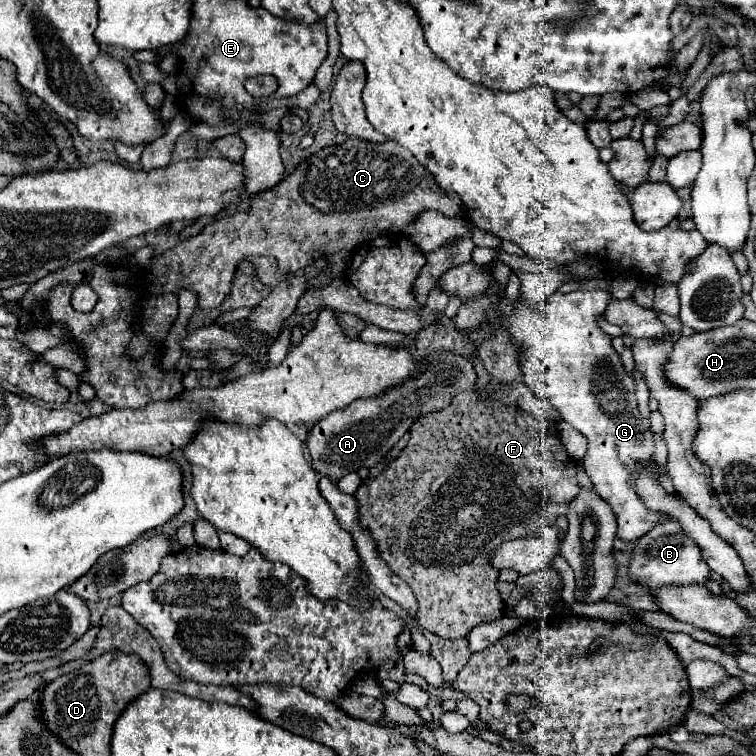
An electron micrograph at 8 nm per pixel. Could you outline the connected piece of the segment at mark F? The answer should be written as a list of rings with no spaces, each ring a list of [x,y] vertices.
[[[475,390],[459,392],[459,396],[455,396],[455,400],[451,400],[451,404],[447,408],[443,408],[439,412],[431,412],[431,414],[415,420],[415,424],[409,430],[409,436],[411,438],[409,438],[407,446],[403,448],[401,456],[395,462],[391,462],[375,480],[357,488],[355,500],[357,500],[357,510],[359,510],[359,524],[363,528],[367,528],[371,532],[371,536],[375,538],[377,552],[383,558],[383,562],[389,566],[389,570],[393,574],[397,574],[401,580],[405,580],[415,590],[415,596],[419,602],[419,612],[417,612],[419,626],[441,638],[455,640],[455,638],[467,636],[475,626],[499,620],[503,616],[505,604],[497,590],[497,574],[499,572],[495,572],[495,568],[489,566],[489,556],[499,544],[515,540],[515,538],[531,536],[539,528],[553,526],[559,516],[567,514],[571,500],[575,500],[575,496],[581,490],[579,480],[577,480],[577,460],[573,460],[567,454],[565,446],[561,444],[557,424],[541,422],[519,406],[505,406],[495,400],[479,400],[479,396],[475,396]]]

